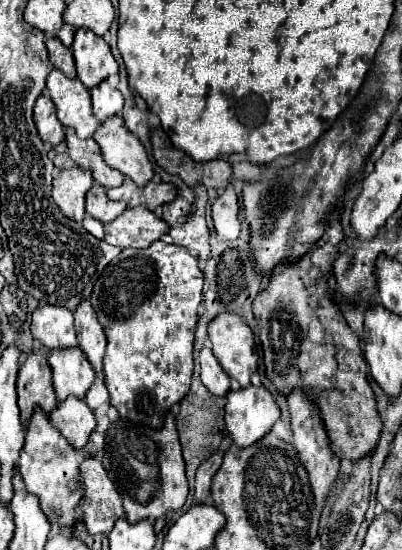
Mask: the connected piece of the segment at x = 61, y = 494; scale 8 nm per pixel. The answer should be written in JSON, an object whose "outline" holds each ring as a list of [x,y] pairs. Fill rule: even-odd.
{"outline":[[[40,407],[34,409],[34,415],[28,423],[28,433],[24,447],[20,451],[18,469],[24,477],[26,489],[40,497],[42,511],[54,523],[72,527],[76,521],[76,505],[82,499],[82,487],[78,481],[78,461],[74,447],[62,437],[60,431],[54,429],[50,417]]]}

